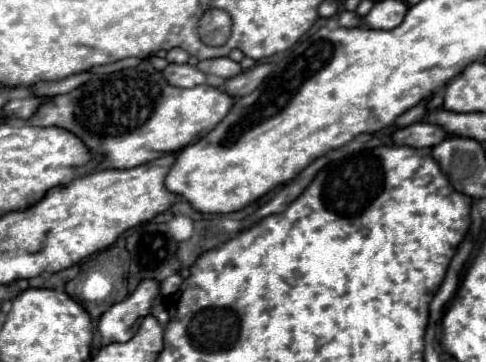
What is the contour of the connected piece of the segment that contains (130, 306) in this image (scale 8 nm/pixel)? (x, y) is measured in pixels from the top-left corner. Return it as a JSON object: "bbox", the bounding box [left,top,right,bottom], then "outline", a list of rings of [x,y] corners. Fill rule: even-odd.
{"bbox":[98,279,160,343],"outline":[[[144,279],[136,291],[126,297],[122,303],[112,305],[98,321],[100,343],[124,343],[134,331],[138,319],[150,313],[152,301],[160,295],[160,283],[156,279]]]}

